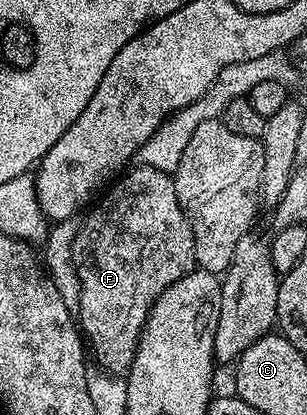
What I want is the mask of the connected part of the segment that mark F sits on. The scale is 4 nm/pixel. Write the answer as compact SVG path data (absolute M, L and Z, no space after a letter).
M136 166L125 171L99 197L96 209L79 221L74 238L74 266L80 279L78 324L87 347L96 355L101 369L109 374L124 374L134 362L144 324L156 299L174 282L193 275L196 263L196 239L190 222L178 202L176 181L169 173Z

